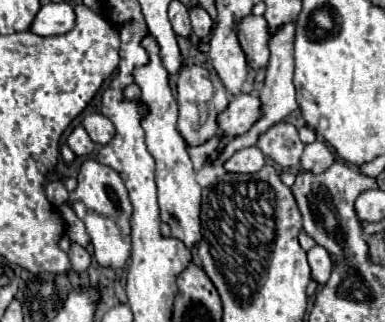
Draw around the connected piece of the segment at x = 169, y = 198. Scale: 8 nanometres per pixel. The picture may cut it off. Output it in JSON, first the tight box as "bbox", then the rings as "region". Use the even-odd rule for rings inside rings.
{"bbox":[133,33,201,245],"region":[[[147,33],[141,39],[141,45],[145,47],[149,61],[143,67],[137,67],[133,71],[135,83],[141,89],[139,101],[147,105],[147,115],[141,119],[141,127],[145,131],[147,149],[155,157],[157,173],[155,183],[159,191],[159,207],[161,207],[161,221],[171,227],[171,235],[179,237],[185,245],[195,245],[201,239],[199,231],[199,205],[201,205],[201,187],[195,181],[195,171],[191,165],[191,159],[187,155],[187,143],[183,137],[179,137],[177,131],[177,101],[169,87],[169,73],[161,63],[159,57],[159,45],[153,39],[151,33]]]}

